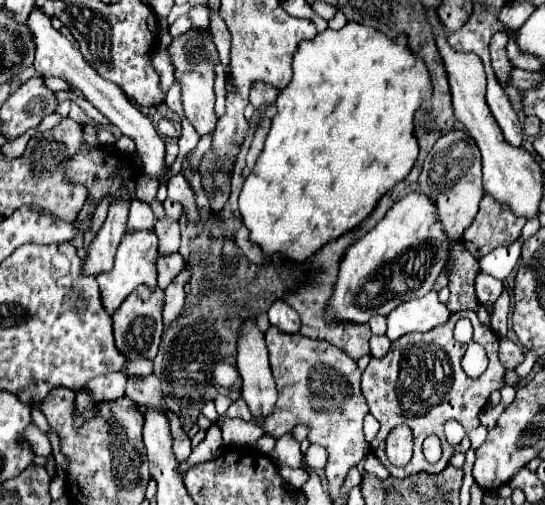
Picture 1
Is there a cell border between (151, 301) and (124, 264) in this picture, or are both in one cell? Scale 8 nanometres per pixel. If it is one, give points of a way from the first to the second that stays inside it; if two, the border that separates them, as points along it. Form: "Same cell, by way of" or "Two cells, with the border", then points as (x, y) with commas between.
Two cells, with the border (110, 315), (113, 315), (117, 308), (121, 306), (123, 300), (138, 287), (147, 287), (152, 291), (155, 291), (158, 287)

